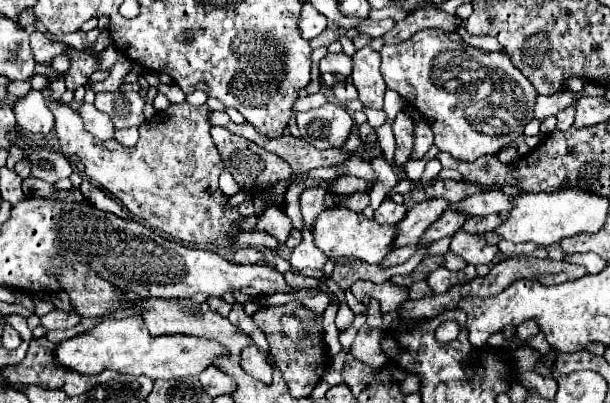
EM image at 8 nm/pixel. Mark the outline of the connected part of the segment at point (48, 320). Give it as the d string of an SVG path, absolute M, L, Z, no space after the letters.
M51 310L49 314L41 316L41 326L45 330L67 330L79 322L79 314L65 312L65 310Z

